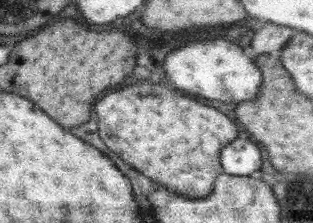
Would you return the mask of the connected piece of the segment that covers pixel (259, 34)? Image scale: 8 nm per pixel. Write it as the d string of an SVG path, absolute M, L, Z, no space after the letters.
M267 24L265 28L257 28L252 36L251 46L245 49L246 54L253 60L263 53L279 55L282 48L291 39L295 30L279 24Z

